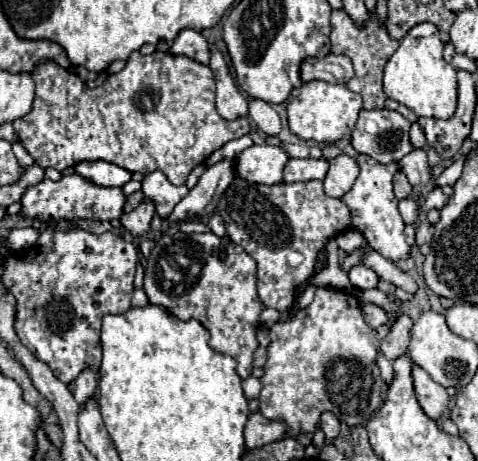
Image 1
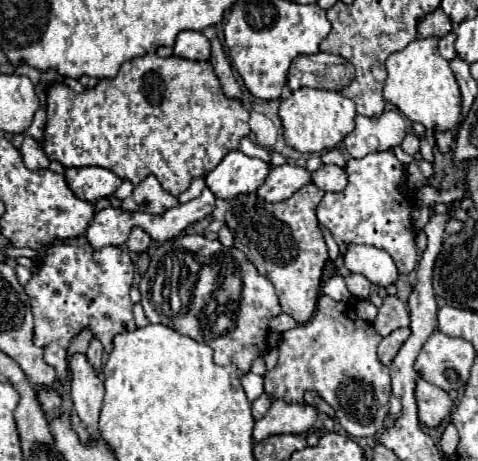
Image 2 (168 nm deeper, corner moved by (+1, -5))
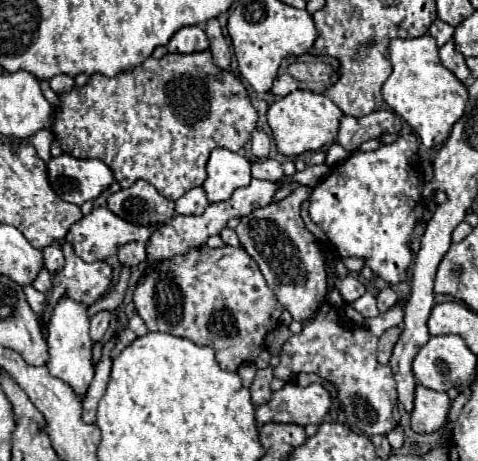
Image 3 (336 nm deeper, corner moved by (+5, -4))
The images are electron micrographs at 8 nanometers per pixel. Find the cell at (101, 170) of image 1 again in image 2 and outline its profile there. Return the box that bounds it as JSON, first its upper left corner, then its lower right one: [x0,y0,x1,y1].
[65,167,121,201]

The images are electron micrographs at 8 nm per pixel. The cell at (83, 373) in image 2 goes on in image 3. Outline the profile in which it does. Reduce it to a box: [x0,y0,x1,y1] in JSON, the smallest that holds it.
[25,286,95,394]

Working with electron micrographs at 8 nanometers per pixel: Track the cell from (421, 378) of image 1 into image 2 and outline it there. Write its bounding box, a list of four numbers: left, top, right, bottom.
[415,379,453,427]

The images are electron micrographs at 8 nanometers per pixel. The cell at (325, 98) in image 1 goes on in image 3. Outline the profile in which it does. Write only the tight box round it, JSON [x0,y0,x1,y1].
[267,90,343,156]

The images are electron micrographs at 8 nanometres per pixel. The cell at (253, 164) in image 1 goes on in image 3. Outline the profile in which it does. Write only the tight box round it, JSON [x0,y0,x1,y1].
[203,148,251,204]

